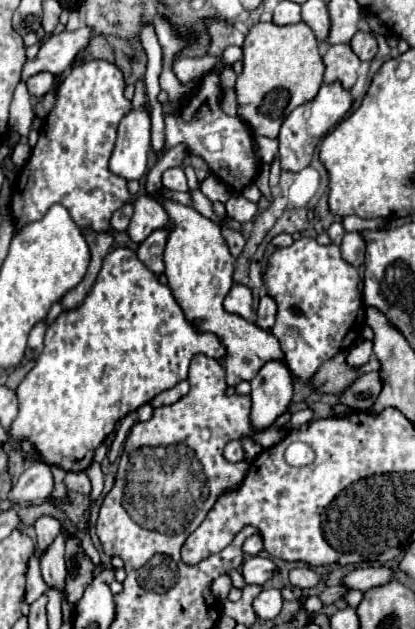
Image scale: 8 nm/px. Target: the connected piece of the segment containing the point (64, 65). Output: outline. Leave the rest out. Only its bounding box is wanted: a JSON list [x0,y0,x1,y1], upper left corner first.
[21,28,91,82]

